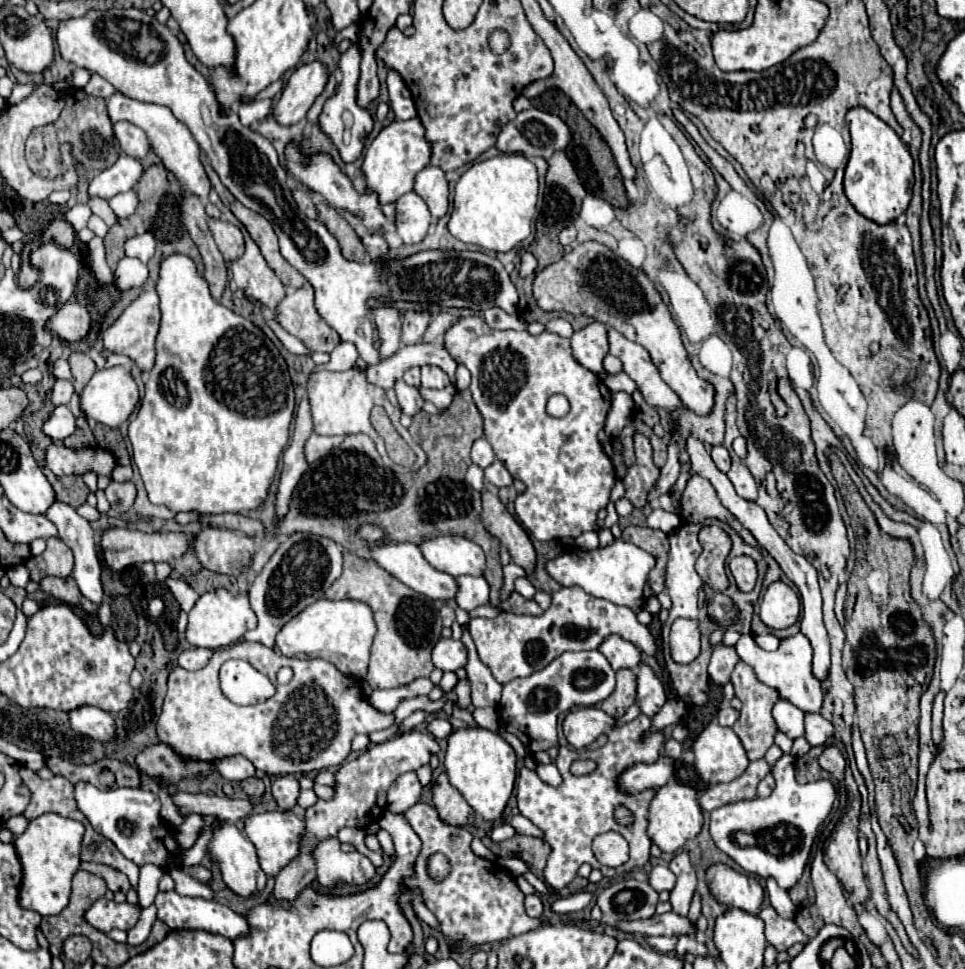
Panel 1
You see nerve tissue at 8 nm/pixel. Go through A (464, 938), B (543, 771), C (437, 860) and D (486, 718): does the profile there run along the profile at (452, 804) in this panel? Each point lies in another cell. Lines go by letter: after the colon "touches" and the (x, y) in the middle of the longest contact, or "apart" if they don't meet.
A: touches (444, 820)
B: apart
C: apart
D: apart

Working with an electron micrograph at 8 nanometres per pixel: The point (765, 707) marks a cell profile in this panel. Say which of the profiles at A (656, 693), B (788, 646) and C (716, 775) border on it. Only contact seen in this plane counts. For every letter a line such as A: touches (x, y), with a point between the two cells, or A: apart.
A: apart
B: touches (760, 680)
C: touches (741, 742)

